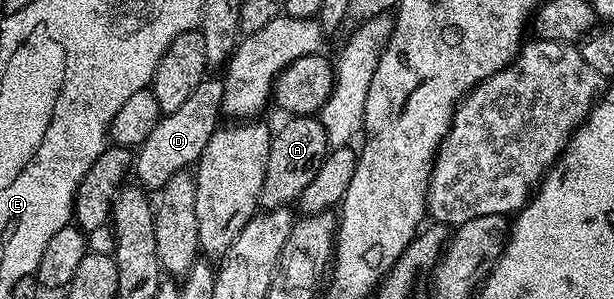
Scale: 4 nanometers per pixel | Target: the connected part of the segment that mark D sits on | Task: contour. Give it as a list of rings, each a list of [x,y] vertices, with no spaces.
[[[205,77],[198,88],[190,92],[178,112],[163,115],[154,132],[150,132],[150,136],[146,136],[146,140],[135,151],[134,178],[145,191],[160,192],[175,174],[195,167],[203,156],[210,136],[221,125],[224,109],[224,83],[219,77],[212,77]]]

